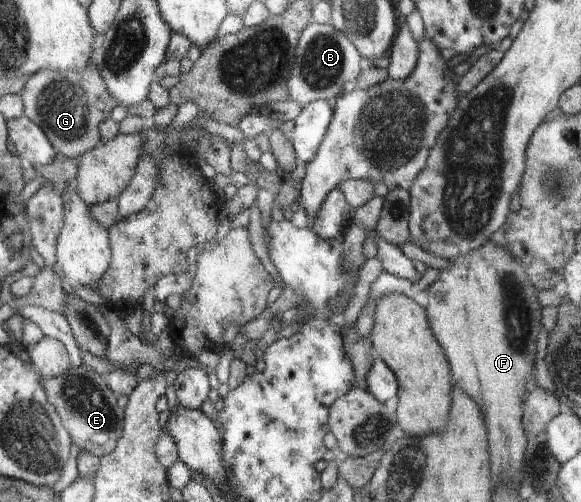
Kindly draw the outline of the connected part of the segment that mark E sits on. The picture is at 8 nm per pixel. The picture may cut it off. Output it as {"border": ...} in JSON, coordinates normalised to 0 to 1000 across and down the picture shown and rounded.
{"border":[[[143,725],[122,729],[115,741],[102,749],[69,755],[81,797],[95,811],[105,845],[115,853],[126,884],[136,896],[157,900],[170,910],[194,900],[201,876],[210,867],[213,815],[201,807],[201,789],[184,769],[176,747]]]}

